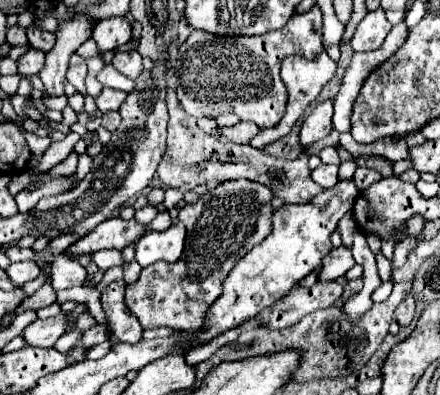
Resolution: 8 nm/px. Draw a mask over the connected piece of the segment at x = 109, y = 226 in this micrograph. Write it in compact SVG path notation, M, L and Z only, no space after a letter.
M108 218L102 224L98 224L90 234L82 236L78 242L66 248L68 256L82 256L82 254L94 254L104 248L124 250L130 242L136 242L146 228L138 224L136 220L122 220L122 218Z

